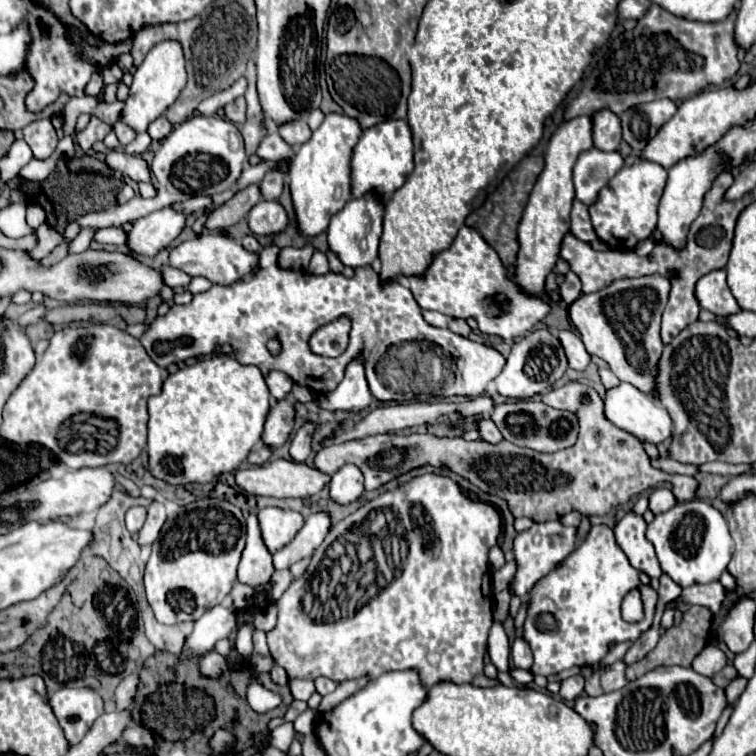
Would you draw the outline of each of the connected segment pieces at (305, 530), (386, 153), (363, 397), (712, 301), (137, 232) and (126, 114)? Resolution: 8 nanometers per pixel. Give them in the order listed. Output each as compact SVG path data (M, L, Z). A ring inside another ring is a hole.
M313 513L311 517L307 517L305 525L295 535L295 539L289 545L285 545L281 551L273 553L273 567L277 571L289 569L295 561L311 557L315 549L323 543L329 529L331 529L331 523L327 513Z
M385 121L377 127L369 127L361 133L351 155L351 199L359 199L365 193L377 193L385 201L397 191L407 175L413 171L413 141L407 121Z
M359 359L349 363L349 367L345 371L345 379L337 385L337 389L329 395L321 395L317 401L319 401L321 409L329 409L329 411L341 409L341 411L349 411L349 413L359 413L359 411L367 409L371 405L373 397L367 387L367 381L365 381L363 363Z
M723 269L711 271L695 283L695 299L713 315L733 315L733 311L741 311L727 287L727 275Z
M171 205L149 213L133 223L133 229L129 231L127 245L137 255L157 255L159 251L167 249L171 241L183 231L187 221L187 215L179 209L173 209Z
M173 41L155 45L133 75L133 83L129 87L131 93L125 101L125 107L119 115L119 119L125 125L129 125L135 133L147 131L149 123L155 121L157 117L161 117L167 111L167 107L175 103L181 89L185 87L185 79L187 79L187 75L185 75L185 59L181 55L181 45L173 43Z

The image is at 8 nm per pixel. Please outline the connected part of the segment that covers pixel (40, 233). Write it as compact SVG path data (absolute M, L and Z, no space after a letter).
M41 225L41 227L37 229L37 237L39 237L39 245L31 251L31 255L37 257L37 259L47 257L47 255L55 249L55 245L61 243L61 233L57 233L57 231L55 231L53 227L49 227L49 225Z

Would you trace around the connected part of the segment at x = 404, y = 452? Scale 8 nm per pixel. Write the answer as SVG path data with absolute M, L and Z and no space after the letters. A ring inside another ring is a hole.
M569 381L559 389L553 389L549 393L545 393L541 397L547 405L555 407L555 409L567 409L567 411L579 411L581 415L581 427L579 427L579 439L573 447L569 449L561 449L557 453L551 455L543 455L537 453L533 449L527 447L517 447L509 441L501 441L497 445L487 443L487 441L465 441L461 437L437 437L431 433L411 433L411 435L399 435L399 433L381 433L381 435L371 435L371 437L363 437L363 439L355 439L355 441L345 441L339 445L329 445L323 447L317 455L315 455L315 465L319 471L333 475L337 473L343 465L351 463L357 465L365 477L365 489L373 491L379 489L381 485L409 473L411 469L417 467L425 467L431 465L435 469L449 469L455 475L461 475L463 479L471 481L471 485L475 485L477 489L481 489L483 493L489 495L497 495L501 499L507 501L509 511L513 513L513 517L529 517L533 521L553 521L553 519L561 519L563 515L571 513L571 511L579 511L581 515L607 515L609 509L617 507L617 505L625 505L633 495L639 495L647 489L653 489L659 483L671 483L673 493L679 501L691 501L695 499L697 493L697 479L695 477L687 477L687 475L669 475L661 469L655 469L649 461L649 455L645 453L643 445L639 439L633 439L633 435L621 431L619 427L613 427L613 423L609 423L609 419L605 417L605 407L603 407L603 399L599 397L599 393L579 381ZM581 391L585 391L591 401L587 405L581 407L579 399L581 399Z

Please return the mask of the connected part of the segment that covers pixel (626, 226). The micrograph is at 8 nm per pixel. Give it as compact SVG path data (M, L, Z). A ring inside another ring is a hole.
M637 159L631 167L623 167L597 195L597 201L589 205L589 217L591 217L591 223L593 223L593 229L597 233L597 237L607 243L611 249L617 249L617 251L633 251L637 247L637 243L649 239L655 231L655 225L657 225L657 205L659 205L659 199L663 195L663 189L665 189L665 181L667 181L667 171L653 163L653 161L645 161L645 159Z

